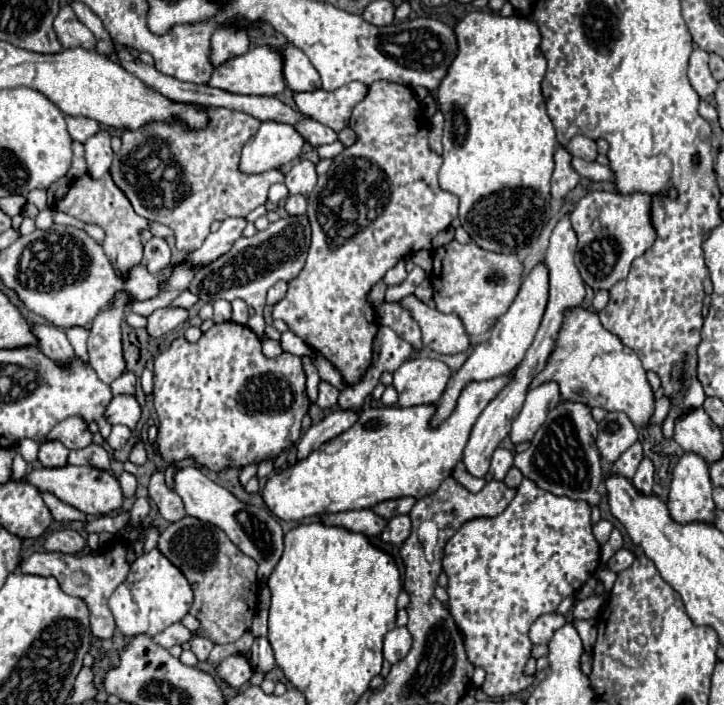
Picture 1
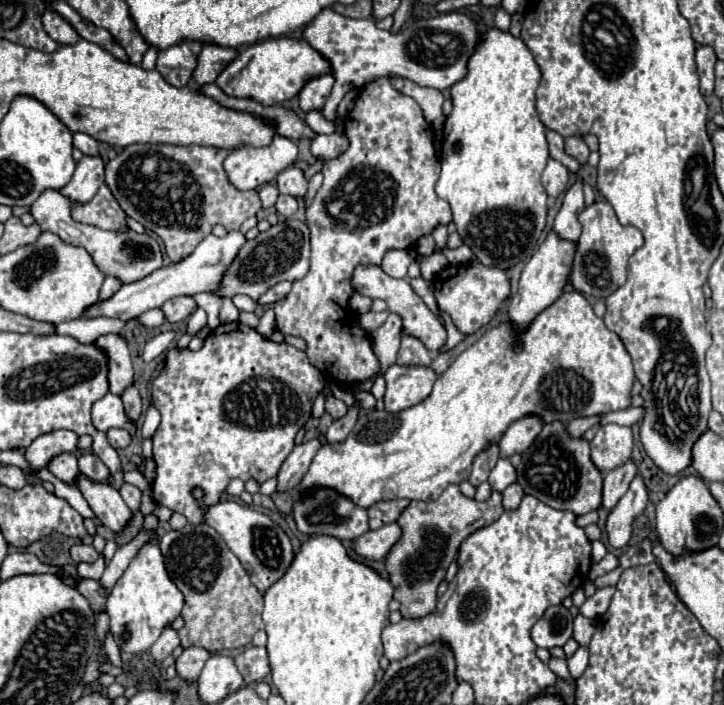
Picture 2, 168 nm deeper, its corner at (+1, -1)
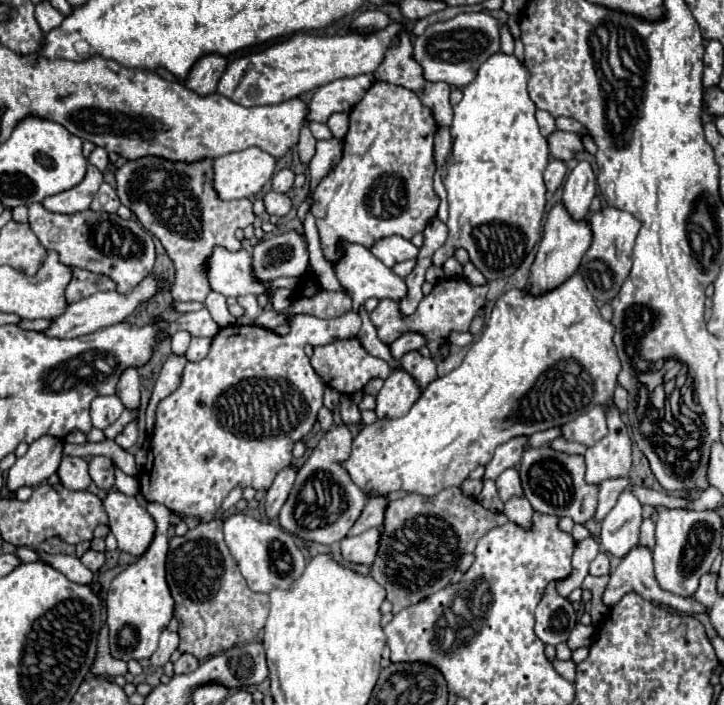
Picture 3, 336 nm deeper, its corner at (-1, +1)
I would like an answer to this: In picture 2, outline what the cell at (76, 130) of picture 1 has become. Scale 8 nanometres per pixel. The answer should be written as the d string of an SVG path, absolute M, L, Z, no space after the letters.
M74 133L74 147L84 155L98 155L98 141L86 133Z

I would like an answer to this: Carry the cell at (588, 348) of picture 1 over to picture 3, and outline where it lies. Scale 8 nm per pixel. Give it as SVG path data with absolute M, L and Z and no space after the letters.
M578 273L540 297L518 289L506 291L496 301L490 321L470 345L462 365L434 379L404 417L378 419L372 425L364 425L352 441L350 457L340 465L366 497L388 495L392 491L434 497L446 487L460 485L468 479L470 471L486 465L494 449L510 437L558 427L588 413L594 405L606 405L614 397L622 369L612 337L614 325L600 317L594 297Z

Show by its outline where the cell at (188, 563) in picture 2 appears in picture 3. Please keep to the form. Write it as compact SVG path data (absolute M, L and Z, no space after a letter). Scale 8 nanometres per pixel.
M214 519L210 523L200 523L198 527L190 529L182 537L172 537L170 547L168 547L168 561L166 561L166 581L172 591L172 597L176 601L174 617L180 621L180 653L192 653L200 661L214 657L234 645L244 645L252 643L260 629L266 625L268 617L268 595L264 593L254 593L248 585L246 579L242 577L236 559L232 557L228 545L224 543L222 535L222 521Z

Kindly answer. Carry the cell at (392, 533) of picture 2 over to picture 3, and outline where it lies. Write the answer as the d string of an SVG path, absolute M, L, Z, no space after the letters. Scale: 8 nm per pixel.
M378 527L378 529L368 529L366 533L360 533L356 537L344 537L340 543L342 557L352 563L372 565L378 553L380 535L382 535L382 529Z

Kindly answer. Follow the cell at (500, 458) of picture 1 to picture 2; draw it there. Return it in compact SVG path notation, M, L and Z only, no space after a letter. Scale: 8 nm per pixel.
M498 459L496 467L492 469L492 473L488 477L488 483L492 485L492 491L498 491L498 493L502 493L508 485L516 483L516 471L514 471L512 463L508 459Z

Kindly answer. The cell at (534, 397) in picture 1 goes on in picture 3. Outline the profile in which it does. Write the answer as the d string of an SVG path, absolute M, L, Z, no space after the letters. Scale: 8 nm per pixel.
M524 435L512 437L510 441L498 445L498 449L494 453L494 459L486 465L484 479L496 479L504 469L514 467L522 459L522 453L526 451L526 445L528 445L528 437L524 437Z

